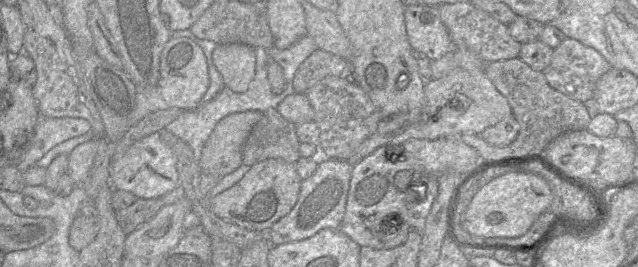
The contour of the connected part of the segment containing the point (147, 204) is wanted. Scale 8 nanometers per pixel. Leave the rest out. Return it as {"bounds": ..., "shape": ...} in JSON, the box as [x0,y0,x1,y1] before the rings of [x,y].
{"bounds":[116,198,163,235],"shape":[[[137,198],[129,207],[116,211],[116,219],[122,231],[128,235],[153,218],[163,206],[161,198]]]}

